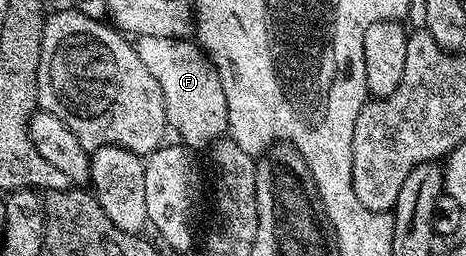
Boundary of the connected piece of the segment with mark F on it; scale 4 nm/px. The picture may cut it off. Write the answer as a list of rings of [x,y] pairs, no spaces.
[[[138,36],[135,47],[143,66],[163,90],[165,119],[168,127],[177,131],[176,139],[194,150],[208,149],[222,139],[229,127],[227,98],[223,98],[223,82],[219,82],[219,74],[200,44],[192,39]]]

